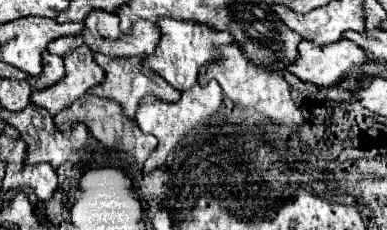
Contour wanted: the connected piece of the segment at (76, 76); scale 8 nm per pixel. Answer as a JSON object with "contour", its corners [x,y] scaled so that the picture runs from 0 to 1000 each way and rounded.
{"contour":[[[207,200],[191,226],[171,235],[171,339],[109,400],[88,400],[78,417],[83,452],[119,470],[134,504],[186,461],[222,391],[233,391],[248,365],[264,365],[274,339],[274,313],[243,270],[243,243],[233,209]]]}

